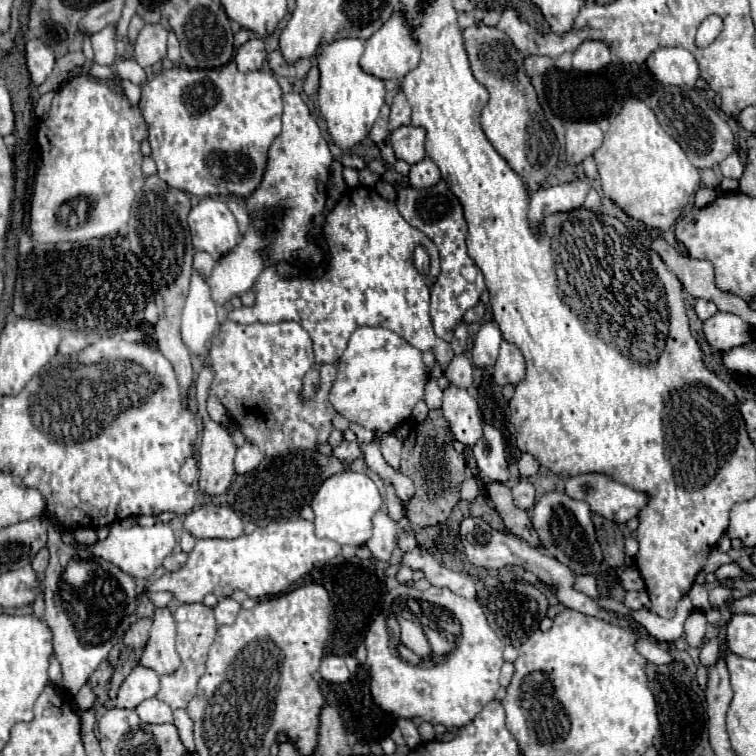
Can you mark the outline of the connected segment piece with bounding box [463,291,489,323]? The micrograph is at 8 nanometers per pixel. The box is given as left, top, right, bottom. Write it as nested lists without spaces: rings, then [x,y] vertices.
[[[485,291],[481,295],[478,305],[472,308],[471,310],[468,310],[463,317],[463,320],[466,323],[479,321],[484,315],[486,308],[488,307],[488,304],[489,304],[489,293],[488,291]]]

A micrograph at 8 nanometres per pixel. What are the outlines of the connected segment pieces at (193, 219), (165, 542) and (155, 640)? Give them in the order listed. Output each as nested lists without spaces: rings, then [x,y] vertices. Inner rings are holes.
[[[202,198],[188,216],[188,226],[196,250],[212,254],[216,260],[238,244],[238,224],[226,202]]]
[[[112,524],[106,540],[100,540],[98,544],[92,544],[92,546],[78,546],[78,548],[86,548],[90,554],[112,562],[122,572],[144,580],[144,578],[150,578],[154,574],[154,570],[162,566],[164,558],[168,554],[172,554],[174,544],[176,544],[176,538],[174,538],[174,532],[168,524],[154,524],[150,528],[146,528],[146,526],[124,528],[120,524]]]
[[[168,606],[154,608],[154,624],[152,624],[144,654],[140,658],[140,664],[150,666],[160,676],[174,672],[180,662],[174,642],[176,642],[176,624],[170,608]]]

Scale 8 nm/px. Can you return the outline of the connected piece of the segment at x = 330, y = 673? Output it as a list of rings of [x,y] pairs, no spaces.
[[[326,656],[320,664],[320,674],[326,682],[334,682],[334,684],[344,684],[350,678],[344,658],[340,656]]]

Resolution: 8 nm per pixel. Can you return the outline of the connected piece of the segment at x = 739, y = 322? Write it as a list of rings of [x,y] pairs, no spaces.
[[[716,312],[710,316],[706,322],[702,322],[702,332],[712,348],[724,352],[754,340],[752,326],[730,312]]]

